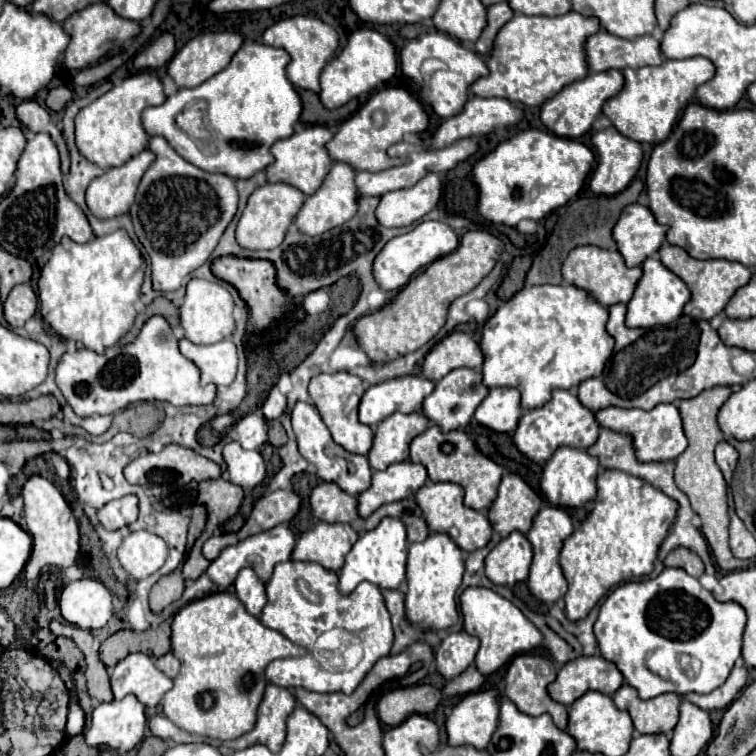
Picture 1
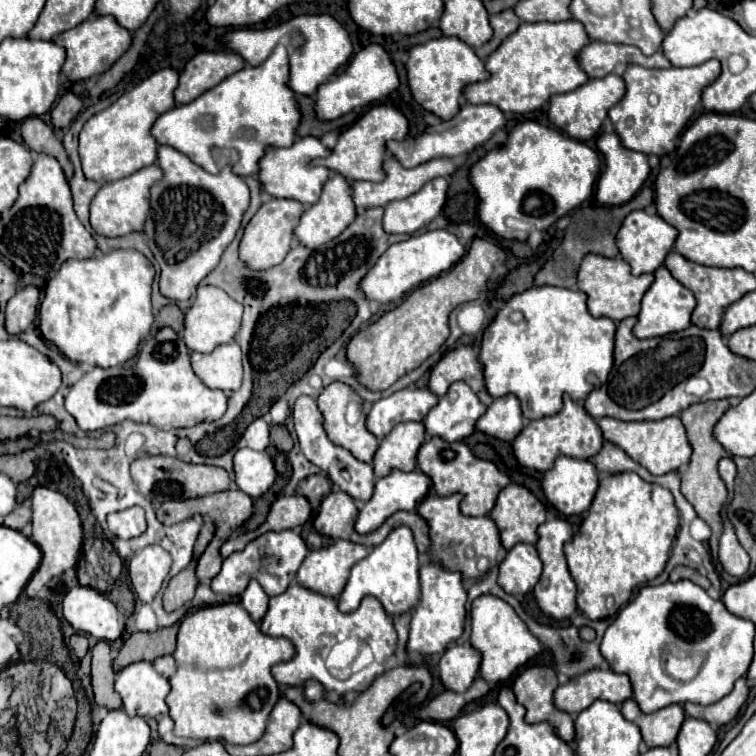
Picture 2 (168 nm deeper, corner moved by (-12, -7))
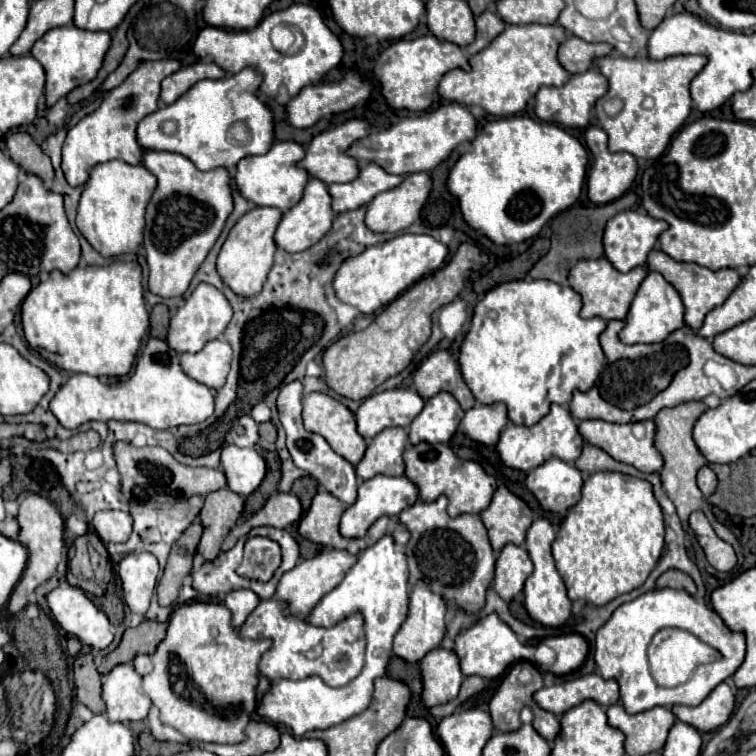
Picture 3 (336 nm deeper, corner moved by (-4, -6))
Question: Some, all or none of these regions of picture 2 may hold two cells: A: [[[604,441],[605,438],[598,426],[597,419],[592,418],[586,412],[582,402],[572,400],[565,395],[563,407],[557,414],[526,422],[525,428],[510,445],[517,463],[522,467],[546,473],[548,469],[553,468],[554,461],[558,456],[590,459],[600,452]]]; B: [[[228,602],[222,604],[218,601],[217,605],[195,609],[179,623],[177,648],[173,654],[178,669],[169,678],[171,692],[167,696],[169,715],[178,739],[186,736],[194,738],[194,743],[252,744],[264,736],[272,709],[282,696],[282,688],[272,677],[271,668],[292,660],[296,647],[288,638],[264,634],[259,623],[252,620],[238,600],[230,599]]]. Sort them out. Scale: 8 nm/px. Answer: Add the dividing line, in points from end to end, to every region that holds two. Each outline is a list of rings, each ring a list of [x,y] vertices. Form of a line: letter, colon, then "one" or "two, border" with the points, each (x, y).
A: one
B: one

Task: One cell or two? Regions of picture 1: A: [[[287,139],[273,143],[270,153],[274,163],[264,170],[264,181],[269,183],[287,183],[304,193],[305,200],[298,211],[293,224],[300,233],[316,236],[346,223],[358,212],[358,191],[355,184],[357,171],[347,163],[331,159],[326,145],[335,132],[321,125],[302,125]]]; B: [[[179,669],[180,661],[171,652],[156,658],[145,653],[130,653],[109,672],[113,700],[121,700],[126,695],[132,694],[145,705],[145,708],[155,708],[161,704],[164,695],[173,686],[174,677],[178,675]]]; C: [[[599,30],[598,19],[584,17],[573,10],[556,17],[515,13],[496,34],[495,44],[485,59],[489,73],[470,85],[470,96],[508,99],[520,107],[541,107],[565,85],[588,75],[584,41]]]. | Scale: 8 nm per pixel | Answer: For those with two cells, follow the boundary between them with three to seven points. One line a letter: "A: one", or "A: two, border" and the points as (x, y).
A: two, border (333, 162), (317, 189), (305, 196)
B: two, border (153, 658), (154, 663), (172, 680)
C: one

